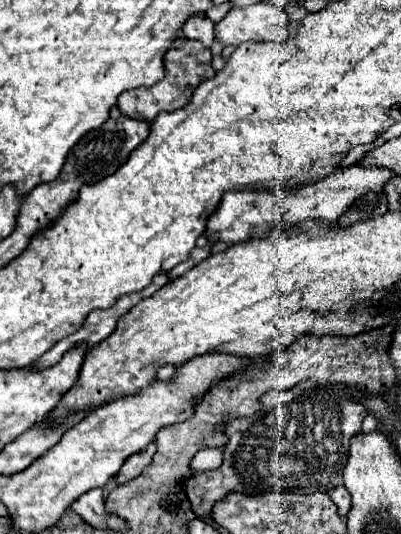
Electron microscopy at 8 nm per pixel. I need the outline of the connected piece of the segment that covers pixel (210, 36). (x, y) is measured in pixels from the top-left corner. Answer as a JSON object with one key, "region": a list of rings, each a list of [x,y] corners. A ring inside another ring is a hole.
{"region":[[[188,17],[188,21],[182,27],[182,33],[186,39],[194,39],[210,47],[214,43],[214,23],[208,17]]]}

